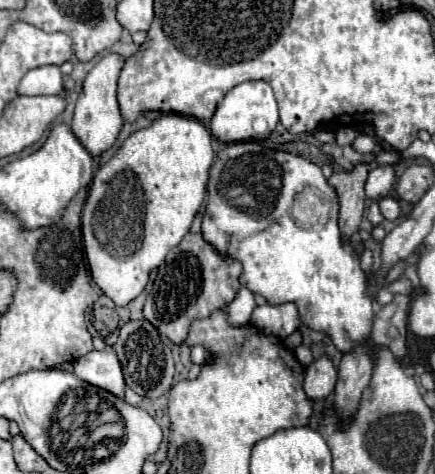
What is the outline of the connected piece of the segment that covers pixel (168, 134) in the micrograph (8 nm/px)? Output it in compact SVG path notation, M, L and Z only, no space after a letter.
M165 114L157 118L149 128L133 132L123 142L119 152L95 172L81 214L81 232L91 278L117 306L127 306L143 292L151 270L157 268L165 260L167 252L175 248L189 232L191 222L207 194L211 164L213 148L207 128L195 118Z

